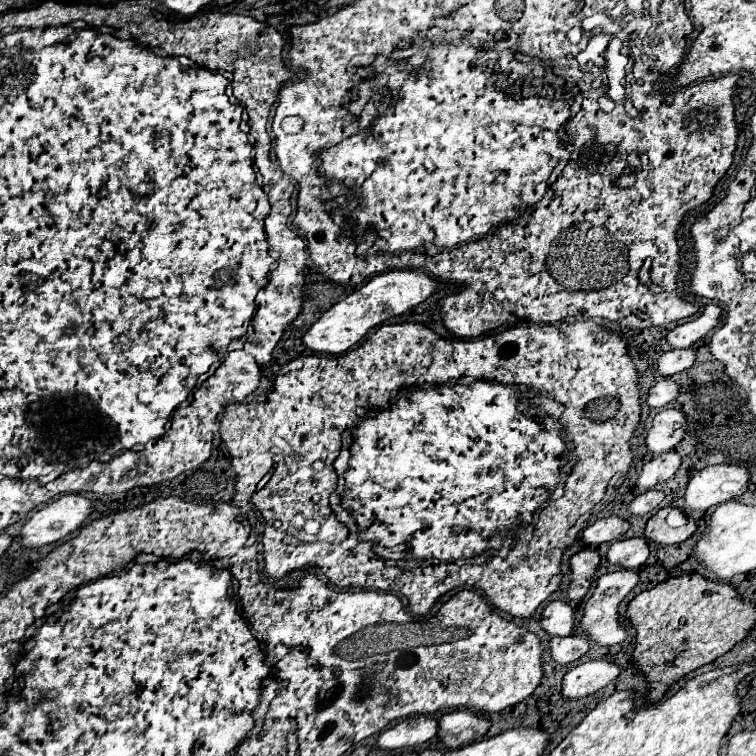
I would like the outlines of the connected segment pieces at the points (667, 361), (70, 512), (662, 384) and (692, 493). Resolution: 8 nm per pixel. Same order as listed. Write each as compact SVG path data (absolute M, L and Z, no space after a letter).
M672 349L658 359L656 373L668 377L692 367L692 363L694 363L694 349Z
M62 495L38 509L24 523L20 531L20 543L24 547L42 547L54 543L78 529L90 511L90 501L82 495Z
M662 379L650 389L650 393L646 397L646 403L650 407L660 409L660 407L666 407L668 403L672 403L676 397L678 397L678 385L674 381L670 381L670 379Z
M708 465L686 487L686 509L706 511L740 497L748 489L748 471L738 465Z

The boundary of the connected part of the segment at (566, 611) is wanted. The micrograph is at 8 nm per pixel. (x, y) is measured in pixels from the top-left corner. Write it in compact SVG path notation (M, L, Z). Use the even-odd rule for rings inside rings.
M550 601L540 615L540 625L550 635L570 635L574 627L574 611L564 601Z

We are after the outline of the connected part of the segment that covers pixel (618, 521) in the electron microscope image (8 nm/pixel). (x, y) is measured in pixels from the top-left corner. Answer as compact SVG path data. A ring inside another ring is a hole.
M606 517L586 527L582 533L582 541L588 547L598 547L602 543L620 539L626 531L628 531L628 521L624 521L622 517Z

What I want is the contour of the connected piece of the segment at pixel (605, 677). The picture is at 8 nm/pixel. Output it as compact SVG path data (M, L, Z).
M588 661L588 663L576 665L564 675L560 695L566 699L582 699L606 687L618 673L620 673L620 667L608 661Z

